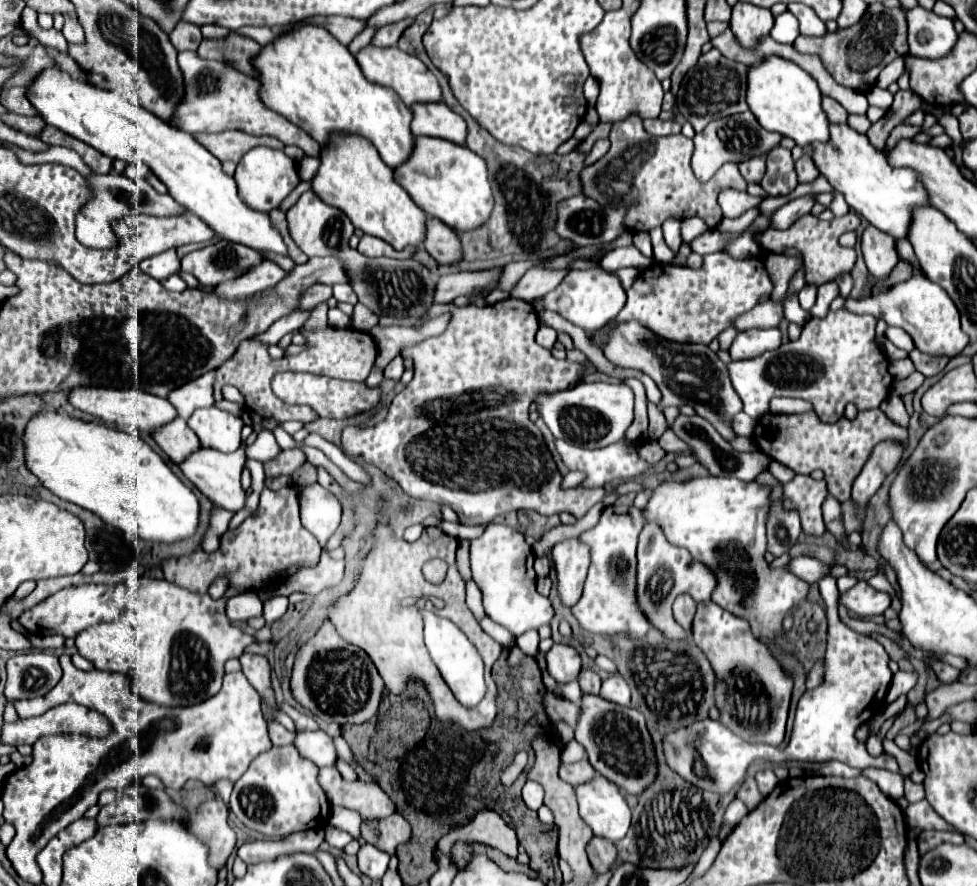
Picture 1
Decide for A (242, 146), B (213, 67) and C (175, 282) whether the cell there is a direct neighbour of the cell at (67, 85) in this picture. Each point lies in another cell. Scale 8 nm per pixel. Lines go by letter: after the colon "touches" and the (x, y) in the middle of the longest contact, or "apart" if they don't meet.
A: touches (206, 148)
B: touches (181, 129)
C: apart

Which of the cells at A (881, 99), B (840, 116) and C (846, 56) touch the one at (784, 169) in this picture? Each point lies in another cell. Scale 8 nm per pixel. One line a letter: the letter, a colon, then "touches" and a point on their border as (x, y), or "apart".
A: apart
B: apart
C: apart

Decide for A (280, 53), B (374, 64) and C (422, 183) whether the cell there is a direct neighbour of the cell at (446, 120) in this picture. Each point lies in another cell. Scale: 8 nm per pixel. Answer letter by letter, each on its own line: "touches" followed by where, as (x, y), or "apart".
A: touches (410, 123)
B: touches (426, 103)
C: touches (441, 138)

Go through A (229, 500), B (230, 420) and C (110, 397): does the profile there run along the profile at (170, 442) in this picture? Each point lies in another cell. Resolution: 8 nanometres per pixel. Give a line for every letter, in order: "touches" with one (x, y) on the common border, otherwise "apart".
A: touches (189, 454)
B: touches (193, 432)
C: touches (163, 425)

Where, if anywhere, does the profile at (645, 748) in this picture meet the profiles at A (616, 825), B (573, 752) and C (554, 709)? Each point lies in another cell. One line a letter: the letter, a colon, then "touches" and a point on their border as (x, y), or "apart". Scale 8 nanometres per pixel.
A: touches (611, 782)
B: touches (581, 746)
C: touches (578, 715)

